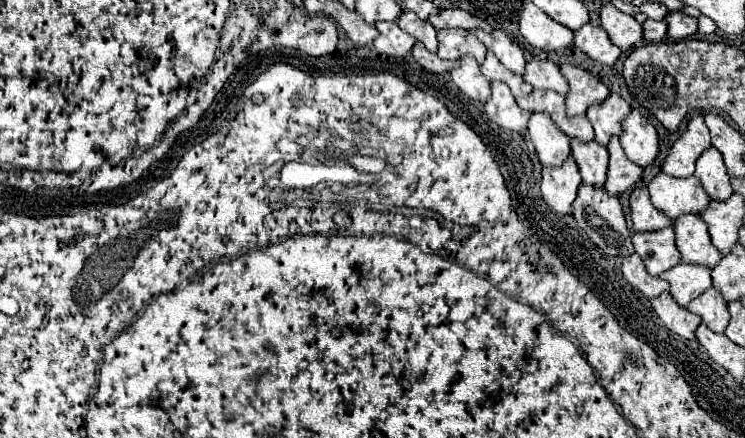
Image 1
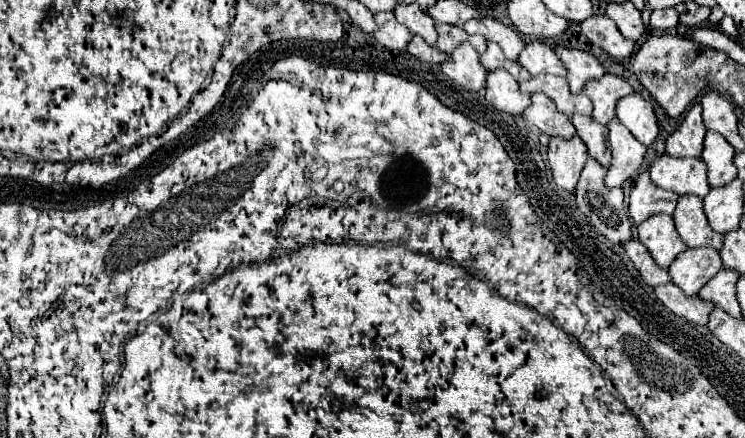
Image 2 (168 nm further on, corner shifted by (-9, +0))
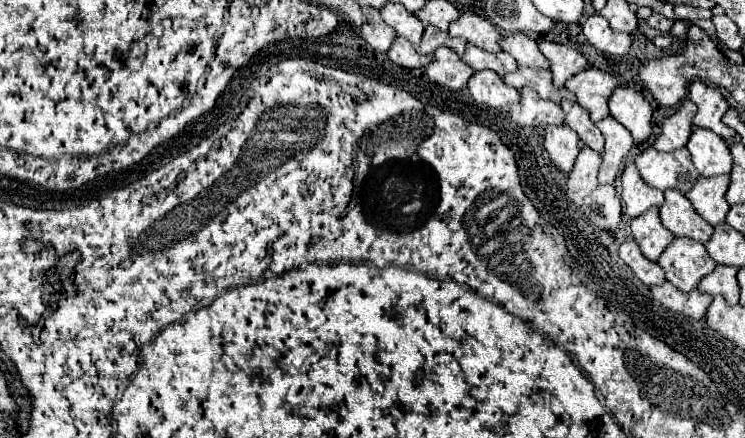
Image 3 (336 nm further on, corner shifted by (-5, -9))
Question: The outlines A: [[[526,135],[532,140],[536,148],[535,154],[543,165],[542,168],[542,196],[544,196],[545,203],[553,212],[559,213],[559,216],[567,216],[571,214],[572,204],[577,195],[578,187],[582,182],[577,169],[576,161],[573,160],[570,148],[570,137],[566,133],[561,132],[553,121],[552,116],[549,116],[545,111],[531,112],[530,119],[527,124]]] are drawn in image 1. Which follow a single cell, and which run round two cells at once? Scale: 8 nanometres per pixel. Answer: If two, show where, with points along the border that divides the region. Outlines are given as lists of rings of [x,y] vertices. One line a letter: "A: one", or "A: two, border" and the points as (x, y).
A: two, border (570, 154), (562, 164), (543, 166)

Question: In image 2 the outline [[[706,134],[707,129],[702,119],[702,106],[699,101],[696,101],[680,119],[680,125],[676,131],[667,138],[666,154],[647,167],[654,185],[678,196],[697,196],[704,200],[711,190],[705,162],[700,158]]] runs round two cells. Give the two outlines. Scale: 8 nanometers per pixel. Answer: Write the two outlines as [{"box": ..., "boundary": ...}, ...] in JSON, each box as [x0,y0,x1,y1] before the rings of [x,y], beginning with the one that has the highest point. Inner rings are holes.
[{"box":[666,101,706,159],"boundary":[[[696,101],[686,110],[676,131],[667,138],[666,155],[677,159],[700,158],[706,134],[702,106],[699,101]]]},{"box":[647,154,711,200],"boundary":[[[663,154],[647,170],[655,186],[678,196],[697,196],[704,200],[711,190],[701,158],[677,159]]]}]

